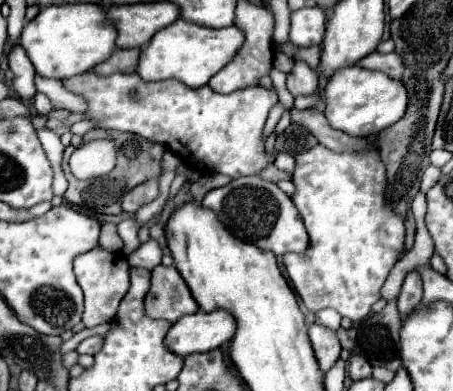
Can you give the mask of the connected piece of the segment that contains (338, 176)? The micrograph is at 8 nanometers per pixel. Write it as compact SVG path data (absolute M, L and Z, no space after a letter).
M316 144L296 158L298 160L292 176L296 194L292 196L292 200L304 220L310 244L304 254L284 256L286 272L308 310L318 312L322 308L334 308L340 312L340 316L346 316L352 322L360 322L368 316L372 304L380 300L380 288L386 282L388 272L404 256L404 222L400 216L384 206L384 162L374 150L364 154L336 154L322 144Z

